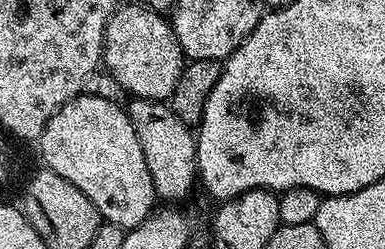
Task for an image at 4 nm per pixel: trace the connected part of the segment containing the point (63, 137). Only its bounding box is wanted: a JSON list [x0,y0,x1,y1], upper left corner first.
[38,94,158,229]

